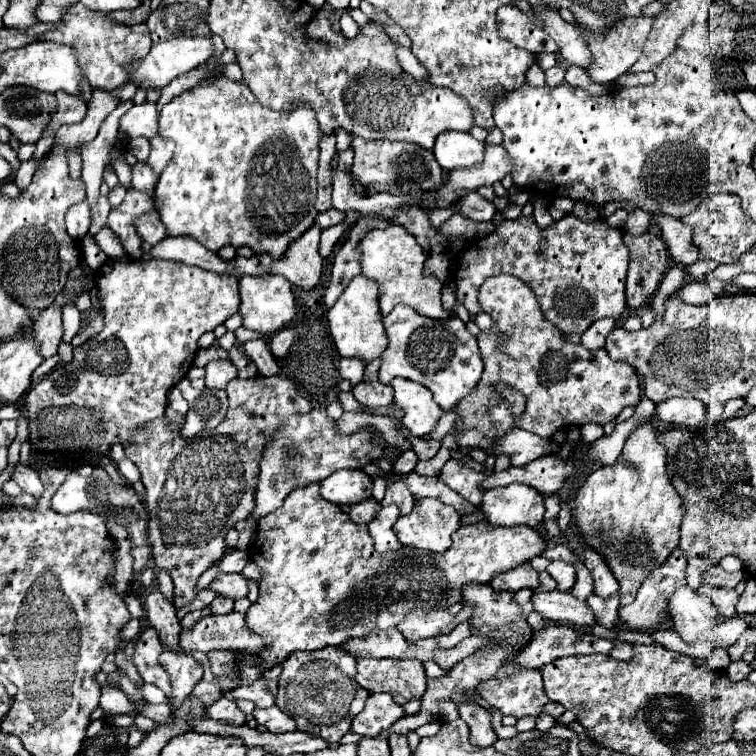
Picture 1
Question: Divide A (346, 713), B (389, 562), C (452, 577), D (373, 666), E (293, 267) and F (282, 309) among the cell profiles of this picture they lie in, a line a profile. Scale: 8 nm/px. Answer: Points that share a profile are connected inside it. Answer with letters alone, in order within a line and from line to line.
A
B C
D
E
F

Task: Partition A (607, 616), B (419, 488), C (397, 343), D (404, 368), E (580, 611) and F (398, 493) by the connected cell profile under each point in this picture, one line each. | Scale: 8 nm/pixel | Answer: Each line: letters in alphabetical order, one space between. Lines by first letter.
A
B
C D
E
F

